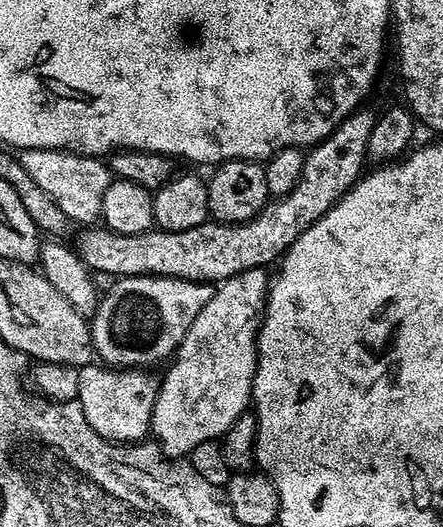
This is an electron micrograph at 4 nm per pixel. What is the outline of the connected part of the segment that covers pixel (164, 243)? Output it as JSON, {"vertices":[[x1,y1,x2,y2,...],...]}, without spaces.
{"vertices":[[366,107,359,108,344,118,326,136,325,141,319,141,305,154,306,162,302,168,302,174,292,187,292,191,283,197,267,200,263,209,252,219,241,223,208,219,204,223,200,223,200,227,192,227,188,231,168,231,155,227,140,235,120,235,105,227,86,227,79,232,82,234,78,237,78,245,76,244,78,258,94,273,108,271,116,279,149,275,152,277,175,277,185,281,201,281,203,283,221,283,244,271,270,267,270,264,273,266,285,254,286,250,292,247,292,243,296,243,296,239,300,239,300,235,304,231,308,231,308,227,316,224,335,203,342,200,343,195,353,187,355,181,363,176,362,164,367,164,368,161,366,148,368,147,368,135,374,126,374,119,375,114,369,113]]}

